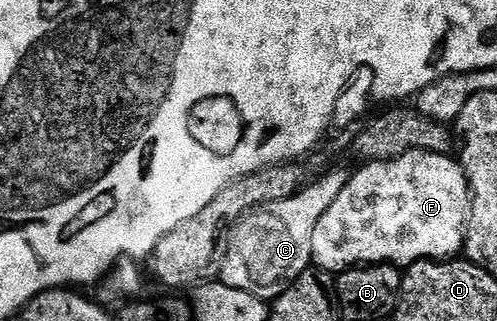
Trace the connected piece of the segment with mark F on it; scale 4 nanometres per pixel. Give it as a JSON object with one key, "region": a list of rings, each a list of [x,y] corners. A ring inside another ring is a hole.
{"region":[[[407,151],[402,157],[364,163],[361,168],[357,175],[349,178],[342,193],[338,193],[334,205],[322,213],[314,229],[312,262],[321,271],[339,273],[369,263],[407,265],[423,259],[447,261],[463,252],[472,210],[472,192],[468,175],[452,155]]]}

